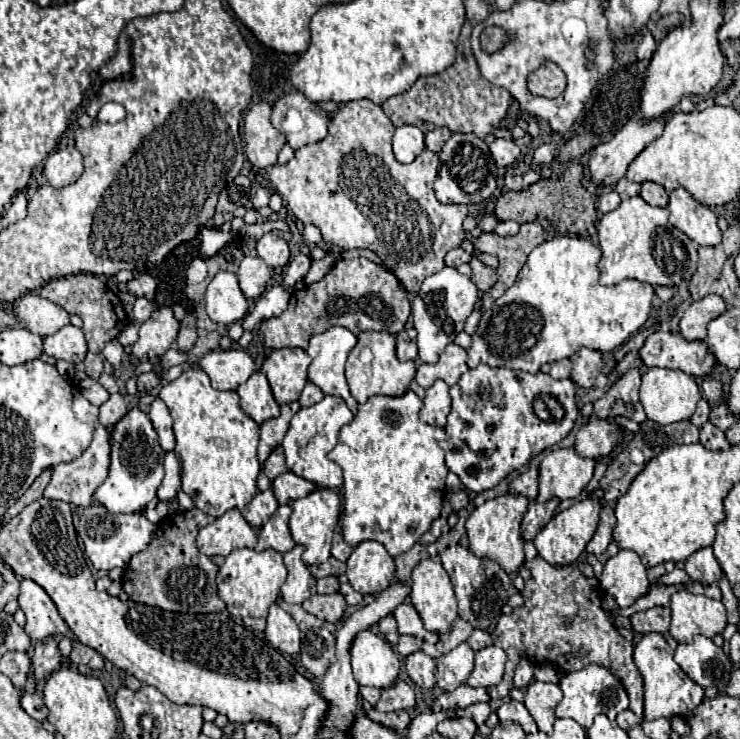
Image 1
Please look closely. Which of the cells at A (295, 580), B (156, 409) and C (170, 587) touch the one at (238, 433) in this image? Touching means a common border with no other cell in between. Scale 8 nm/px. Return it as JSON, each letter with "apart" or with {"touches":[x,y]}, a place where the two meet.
{"A":"apart","B":{"touches":[171,417]},"C":{"touches":[204,511]}}

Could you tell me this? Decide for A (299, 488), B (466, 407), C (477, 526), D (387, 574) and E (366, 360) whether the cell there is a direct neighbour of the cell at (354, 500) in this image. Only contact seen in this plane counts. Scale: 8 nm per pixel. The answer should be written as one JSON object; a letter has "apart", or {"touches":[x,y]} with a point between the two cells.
{"A":"apart","B":{"touches":[443,449]},"C":"apart","D":{"touches":[379,543]},"E":{"touches":[384,394]}}

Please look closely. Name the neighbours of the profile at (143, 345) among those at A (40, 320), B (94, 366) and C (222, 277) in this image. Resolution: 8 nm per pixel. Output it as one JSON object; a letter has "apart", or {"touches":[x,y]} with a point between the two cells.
{"A":"apart","B":"apart","C":"apart"}

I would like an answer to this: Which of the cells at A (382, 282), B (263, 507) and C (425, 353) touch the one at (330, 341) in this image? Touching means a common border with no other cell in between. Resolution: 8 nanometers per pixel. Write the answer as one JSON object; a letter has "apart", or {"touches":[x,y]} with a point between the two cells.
{"A":{"touches":[331,327]},"B":"apart","C":"apart"}

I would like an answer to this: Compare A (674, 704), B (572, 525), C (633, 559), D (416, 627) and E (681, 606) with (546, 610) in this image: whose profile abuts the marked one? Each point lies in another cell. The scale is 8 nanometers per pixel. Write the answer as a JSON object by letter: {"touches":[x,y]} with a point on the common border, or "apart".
{"A":{"touches":[641,677]},"B":{"touches":[555,565]},"C":{"touches":[599,588]},"D":"apart","E":"apart"}

